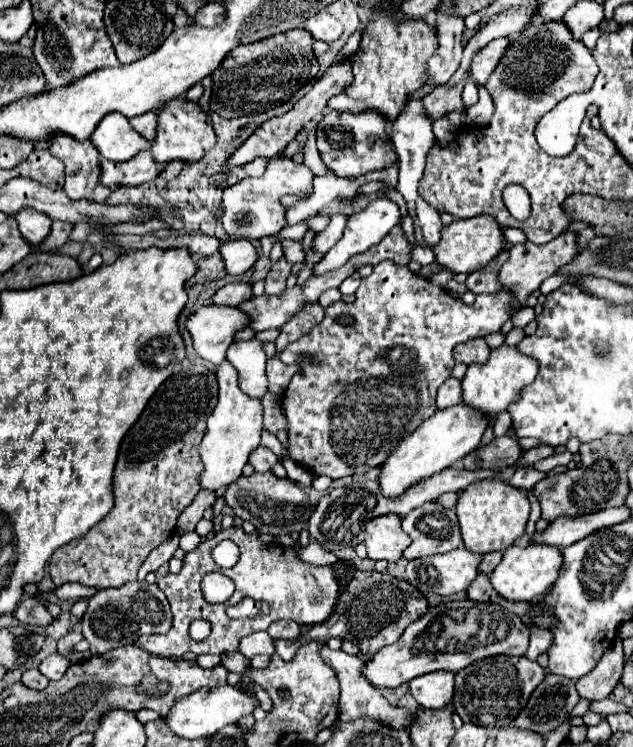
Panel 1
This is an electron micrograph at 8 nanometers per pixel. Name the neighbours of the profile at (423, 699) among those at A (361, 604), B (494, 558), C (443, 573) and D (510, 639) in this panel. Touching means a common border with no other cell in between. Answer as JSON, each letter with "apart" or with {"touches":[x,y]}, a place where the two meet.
{"A":"apart","B":"apart","C":"apart","D":{"touches":[432,672]}}

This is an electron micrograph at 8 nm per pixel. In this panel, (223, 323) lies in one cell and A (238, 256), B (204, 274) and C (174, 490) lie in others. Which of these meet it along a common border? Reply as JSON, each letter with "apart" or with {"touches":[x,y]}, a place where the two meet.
{"A":"apart","B":"apart","C":{"touches":[208,364]}}

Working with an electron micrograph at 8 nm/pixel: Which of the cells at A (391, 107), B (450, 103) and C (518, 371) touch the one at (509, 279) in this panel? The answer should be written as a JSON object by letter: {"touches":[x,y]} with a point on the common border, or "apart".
{"A":"apart","B":"apart","C":"apart"}

